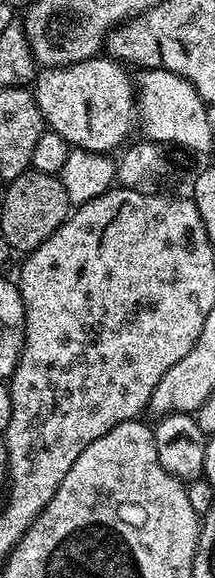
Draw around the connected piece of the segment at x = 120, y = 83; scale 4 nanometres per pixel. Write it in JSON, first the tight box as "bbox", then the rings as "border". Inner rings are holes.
{"bbox":[33,56,137,154],"border":[[[96,56],[75,66],[40,69],[33,83],[37,108],[49,130],[59,134],[69,147],[98,154],[115,152],[137,126],[137,86],[130,72],[110,56]]]}

